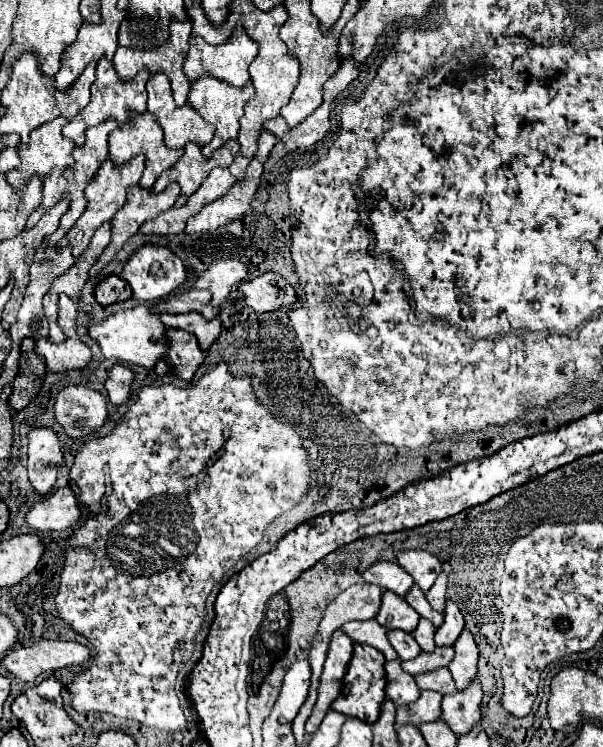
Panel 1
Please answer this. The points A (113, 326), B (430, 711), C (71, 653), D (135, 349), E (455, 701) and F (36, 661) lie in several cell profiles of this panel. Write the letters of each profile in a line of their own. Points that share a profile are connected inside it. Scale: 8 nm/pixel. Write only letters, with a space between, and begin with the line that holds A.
A D
B
C F
E

